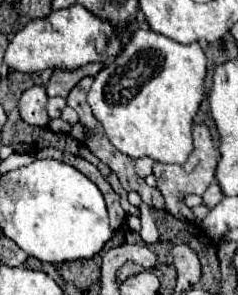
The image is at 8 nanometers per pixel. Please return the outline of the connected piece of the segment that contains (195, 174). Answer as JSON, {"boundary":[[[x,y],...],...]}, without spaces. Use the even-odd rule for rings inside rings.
{"boundary":[[[194,126],[194,152],[190,154],[190,158],[184,164],[154,164],[154,178],[158,180],[158,190],[162,192],[164,200],[166,200],[166,210],[176,216],[178,220],[190,220],[194,222],[194,214],[192,210],[184,204],[184,196],[186,194],[204,194],[204,190],[216,180],[214,176],[214,168],[218,164],[220,152],[216,150],[210,130],[206,126]]]}

